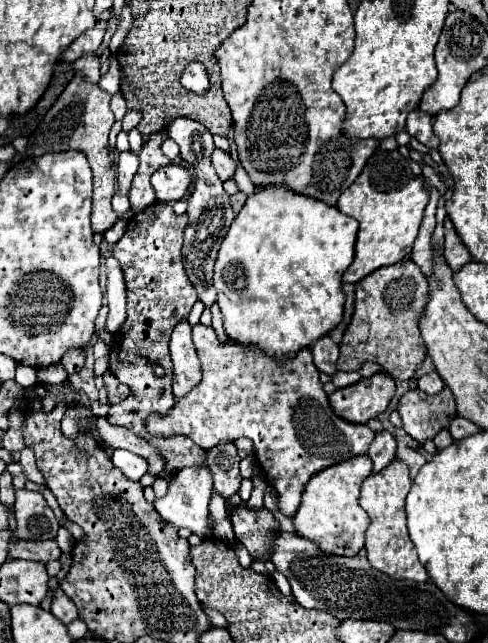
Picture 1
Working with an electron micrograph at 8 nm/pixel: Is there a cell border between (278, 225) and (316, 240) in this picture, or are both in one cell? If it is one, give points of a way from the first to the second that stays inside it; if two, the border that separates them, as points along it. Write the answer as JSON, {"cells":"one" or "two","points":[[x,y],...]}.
{"cells":"one","points":[[307,247]]}

